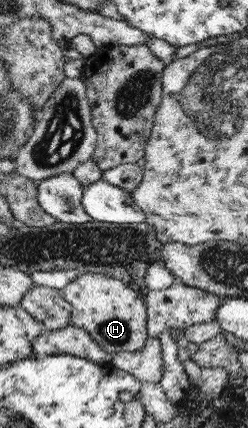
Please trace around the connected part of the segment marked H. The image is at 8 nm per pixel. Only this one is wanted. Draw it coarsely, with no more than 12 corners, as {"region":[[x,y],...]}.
{"region":[[77,274],[60,290],[69,323],[100,349],[138,351],[148,337],[143,294]]}

